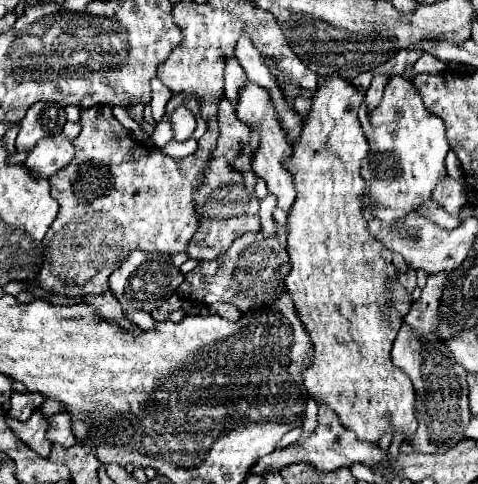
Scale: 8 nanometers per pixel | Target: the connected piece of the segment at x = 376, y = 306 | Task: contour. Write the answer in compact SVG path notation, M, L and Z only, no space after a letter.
M327 76L311 96L311 110L301 116L301 134L287 138L293 154L283 166L287 166L295 178L297 198L287 214L291 272L285 284L315 348L311 370L303 372L303 384L309 396L317 406L329 406L339 416L341 426L355 432L359 440L377 444L387 432L403 432L407 440L417 430L417 418L413 410L415 390L411 378L391 362L391 346L399 332L401 316L409 312L411 294L393 278L397 274L391 262L393 252L369 234L367 220L363 218L367 182L361 176L361 164L369 154L369 142L357 118L363 98L365 90L355 90L355 86L341 76Z

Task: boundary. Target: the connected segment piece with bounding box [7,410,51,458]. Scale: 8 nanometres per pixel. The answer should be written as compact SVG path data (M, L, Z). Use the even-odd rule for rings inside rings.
M35 410L35 414L31 414L29 420L19 422L9 418L7 424L13 428L15 434L19 434L19 438L31 446L39 456L47 458L49 450L51 450L51 442L47 442L47 416L41 410Z

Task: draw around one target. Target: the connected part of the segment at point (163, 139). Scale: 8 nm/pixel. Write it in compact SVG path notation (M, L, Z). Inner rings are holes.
M163 116L163 120L155 124L153 134L149 134L149 142L151 142L153 146L157 146L157 148L163 148L163 146L167 146L171 140L173 140L171 122L169 122L167 116Z

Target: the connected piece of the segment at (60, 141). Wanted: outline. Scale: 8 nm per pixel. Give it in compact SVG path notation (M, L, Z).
M59 134L55 138L43 138L35 144L35 150L29 152L25 166L35 170L37 176L49 178L63 166L67 166L73 158L73 144L71 138Z

